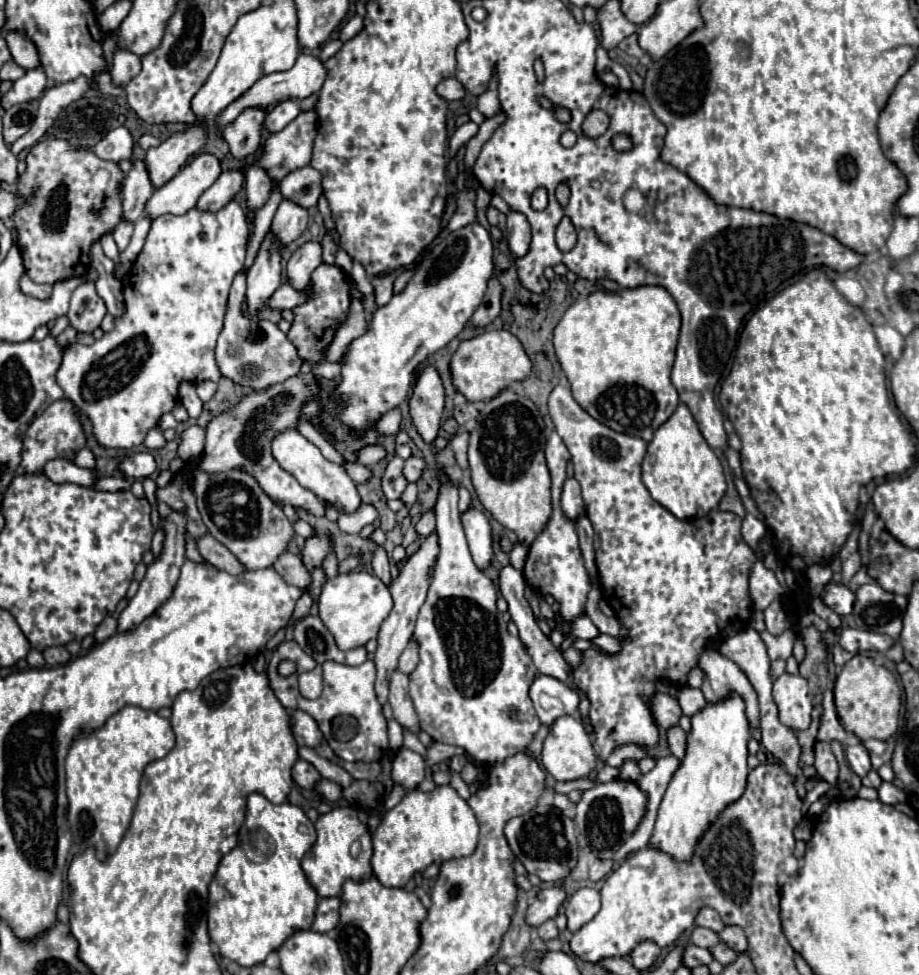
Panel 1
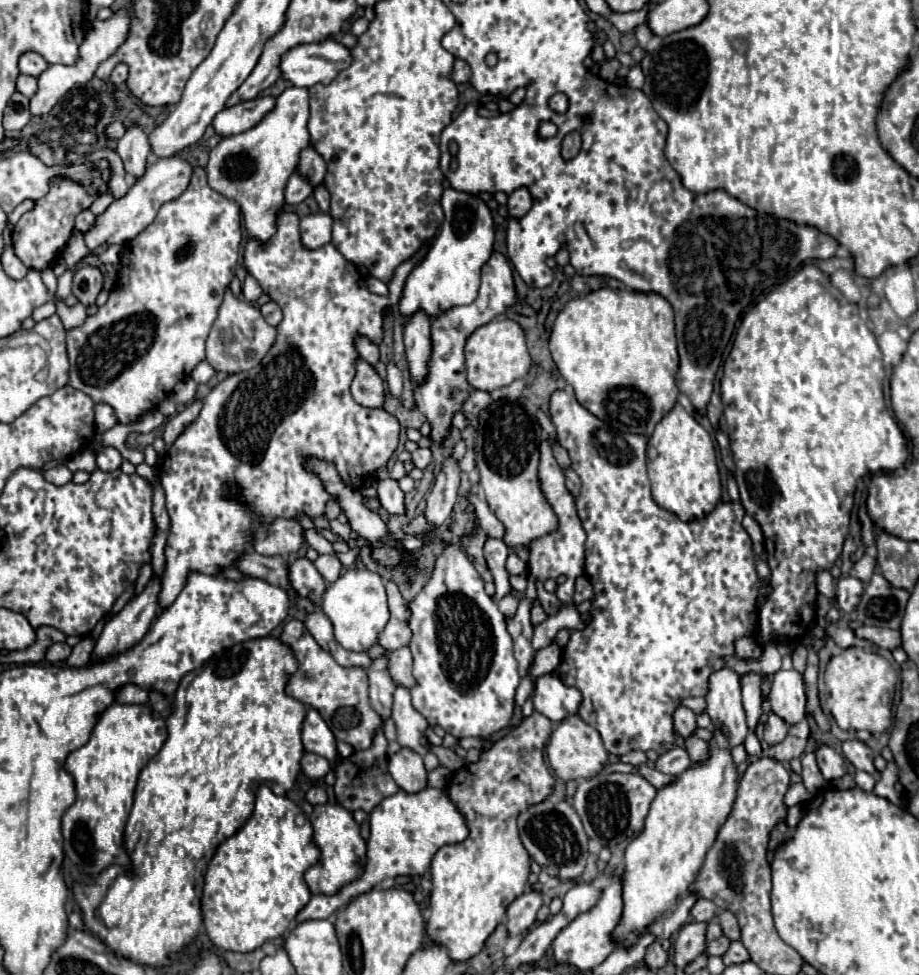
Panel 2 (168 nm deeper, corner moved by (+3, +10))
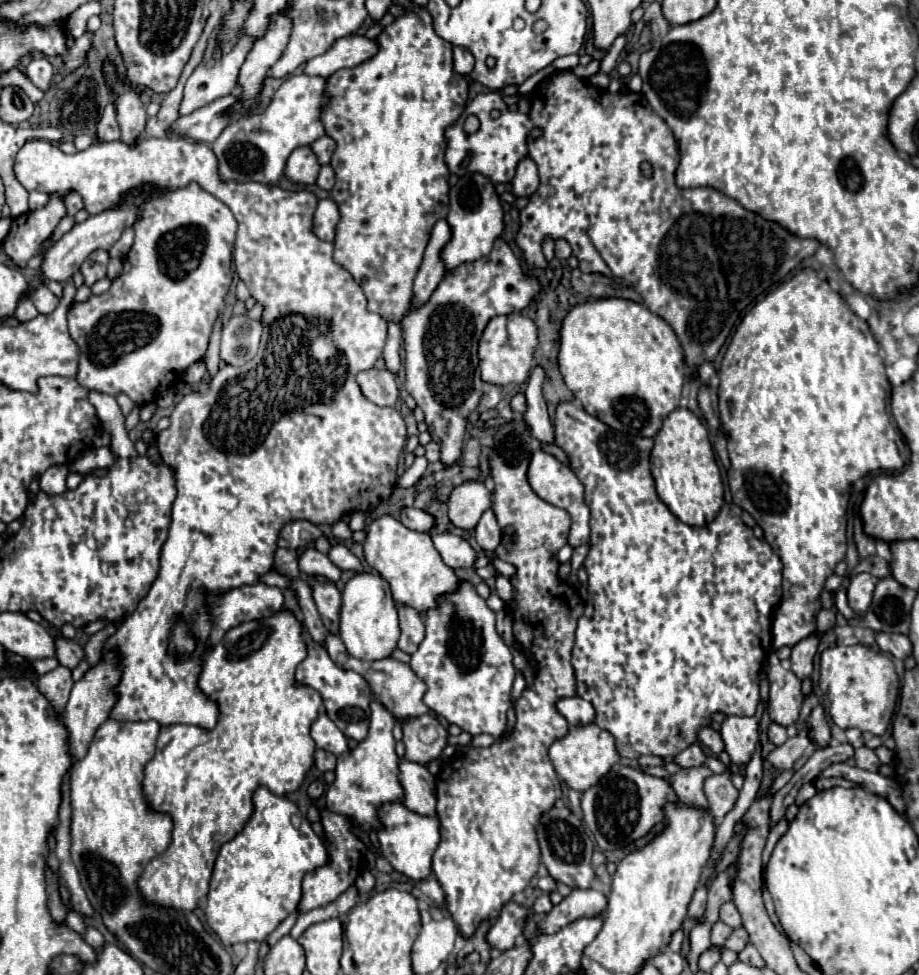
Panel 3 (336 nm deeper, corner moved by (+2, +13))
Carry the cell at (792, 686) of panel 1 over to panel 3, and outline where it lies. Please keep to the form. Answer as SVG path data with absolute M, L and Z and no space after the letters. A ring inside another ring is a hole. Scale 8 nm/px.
M786 672L782 682L770 684L770 698L768 698L768 714L772 722L780 726L796 724L800 716L804 696L800 690L800 680L794 672Z

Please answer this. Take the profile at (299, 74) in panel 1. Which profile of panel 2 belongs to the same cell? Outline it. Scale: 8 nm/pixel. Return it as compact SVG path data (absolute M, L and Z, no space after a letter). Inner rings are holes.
M325 39L321 43L303 43L293 49L289 49L285 55L281 55L281 79L291 81L295 87L313 87L317 83L331 83L339 71L347 69L351 65L351 53L347 47L337 43L335 39Z

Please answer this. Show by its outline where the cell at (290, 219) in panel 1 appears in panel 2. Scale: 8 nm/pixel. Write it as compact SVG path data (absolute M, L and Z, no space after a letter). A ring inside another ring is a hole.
M293 173L287 187L285 187L285 203L287 205L299 205L311 193L313 193L313 187L299 173Z

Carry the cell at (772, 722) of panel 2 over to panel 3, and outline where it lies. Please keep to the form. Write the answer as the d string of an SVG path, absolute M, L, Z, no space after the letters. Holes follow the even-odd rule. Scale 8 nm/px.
M772 722L770 724L770 728L768 728L768 740L774 744L774 746L782 746L784 742L786 742L786 728L784 726L780 726L780 724L776 724L776 722Z

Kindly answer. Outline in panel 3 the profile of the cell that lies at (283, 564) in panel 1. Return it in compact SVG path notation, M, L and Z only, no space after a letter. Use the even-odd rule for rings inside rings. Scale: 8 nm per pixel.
M310 580L310 586L312 586L314 602L316 602L316 608L322 616L326 630L330 634L338 634L338 630L340 630L340 600L342 600L338 588L334 584L316 582L316 580Z

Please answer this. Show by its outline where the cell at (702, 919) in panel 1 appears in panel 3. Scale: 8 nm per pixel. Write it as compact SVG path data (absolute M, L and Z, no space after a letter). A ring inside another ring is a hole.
M698 888L694 892L694 898L688 906L688 918L702 918L704 916L704 910L706 910L706 888Z

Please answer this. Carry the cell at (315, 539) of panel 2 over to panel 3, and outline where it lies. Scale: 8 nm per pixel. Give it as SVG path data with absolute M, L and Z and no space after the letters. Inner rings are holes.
M338 544L338 546L334 546L332 550L330 550L330 560L338 566L338 568L342 568L342 570L354 570L354 572L364 572L362 570L362 564L360 564L360 560L346 548L346 546L342 546L342 544Z

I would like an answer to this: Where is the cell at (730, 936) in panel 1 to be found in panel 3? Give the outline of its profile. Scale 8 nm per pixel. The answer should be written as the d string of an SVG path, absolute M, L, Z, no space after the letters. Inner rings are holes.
M726 902L720 906L720 920L732 928L740 928L742 922L740 922L740 914L734 906L734 902Z

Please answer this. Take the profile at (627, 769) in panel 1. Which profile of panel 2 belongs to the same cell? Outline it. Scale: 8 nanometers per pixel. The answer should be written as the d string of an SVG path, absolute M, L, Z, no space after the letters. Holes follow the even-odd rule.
M637 765L637 773L641 775L641 777L645 777L653 787L657 787L657 789L661 789L663 785L667 785L669 781L673 781L673 777L669 777L669 775L663 775L661 771L657 771L657 769L653 769L653 767L647 767L647 765Z

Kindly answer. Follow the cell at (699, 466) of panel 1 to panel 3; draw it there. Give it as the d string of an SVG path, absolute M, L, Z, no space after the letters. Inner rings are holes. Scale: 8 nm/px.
M676 408L654 436L650 470L660 500L688 526L704 526L716 518L724 502L724 488L706 426L688 410Z

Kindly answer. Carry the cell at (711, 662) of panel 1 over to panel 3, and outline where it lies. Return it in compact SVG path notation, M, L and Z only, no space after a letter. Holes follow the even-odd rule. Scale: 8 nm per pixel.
M761 704L761 711L753 717L726 716L726 720L722 722L720 734L734 764L746 766L750 762L758 742L758 727L763 712L764 704Z

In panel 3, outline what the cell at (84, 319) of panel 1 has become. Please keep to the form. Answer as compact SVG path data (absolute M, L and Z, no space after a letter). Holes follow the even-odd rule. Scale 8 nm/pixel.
M96 250L96 252L92 252L92 254L84 260L80 272L84 274L84 284L86 284L86 286L92 286L96 280L100 280L100 278L106 276L108 260L110 260L108 250Z

